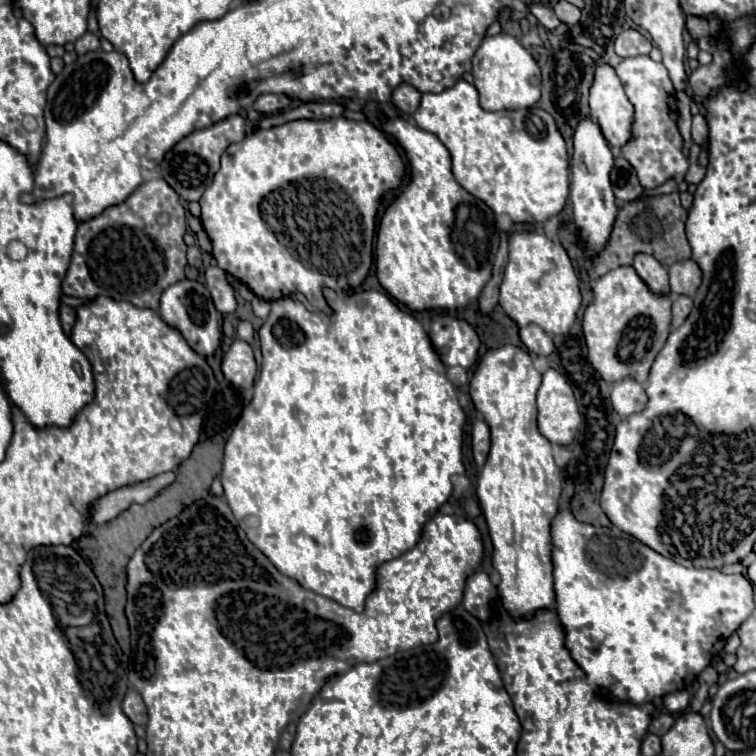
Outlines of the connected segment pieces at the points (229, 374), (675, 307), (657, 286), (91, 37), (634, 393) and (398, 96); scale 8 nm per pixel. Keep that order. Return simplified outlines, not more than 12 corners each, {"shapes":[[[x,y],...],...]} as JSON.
{"shapes":[[[234,341],[222,359],[224,377],[250,391],[258,373],[254,351]],[[686,295],[672,301],[672,329],[678,329],[692,311]],[[636,255],[634,269],[656,295],[670,295],[668,271],[652,255]],[[86,31],[76,41],[76,53],[100,49],[100,37]],[[634,379],[612,387],[612,407],[620,417],[640,413],[648,395]],[[398,85],[392,101],[406,115],[420,107],[416,87]]]}

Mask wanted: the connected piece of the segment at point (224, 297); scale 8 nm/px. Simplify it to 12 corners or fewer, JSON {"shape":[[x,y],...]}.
{"shape":[[218,265],[206,269],[206,287],[220,313],[236,309],[234,291]]}

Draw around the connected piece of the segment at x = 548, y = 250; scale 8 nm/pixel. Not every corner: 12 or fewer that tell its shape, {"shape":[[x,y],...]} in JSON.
{"shape":[[510,237],[500,307],[518,327],[568,333],[580,307],[566,251]]}

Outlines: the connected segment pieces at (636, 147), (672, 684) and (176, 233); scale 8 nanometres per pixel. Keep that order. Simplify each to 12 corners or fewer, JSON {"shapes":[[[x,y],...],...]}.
{"shapes":[[[650,55],[616,67],[634,105],[622,155],[640,185],[684,177],[666,67]],[[552,521],[556,613],[596,695],[686,689],[748,577]],[[164,181],[78,223],[62,281],[158,311],[186,279],[186,211]]]}

